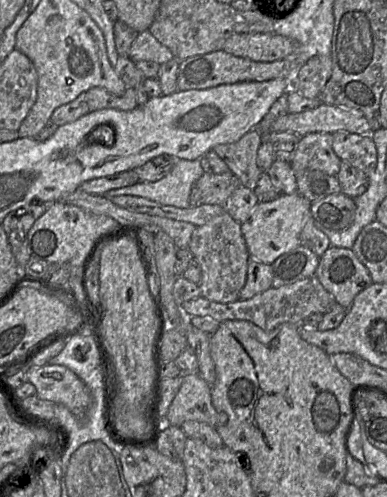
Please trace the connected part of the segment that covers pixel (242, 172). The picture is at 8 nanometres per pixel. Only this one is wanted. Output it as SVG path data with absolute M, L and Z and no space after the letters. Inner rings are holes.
M252 129L238 141L219 144L213 150L224 160L240 184L253 190L258 176L263 172L257 164L258 149L262 142L262 134Z

